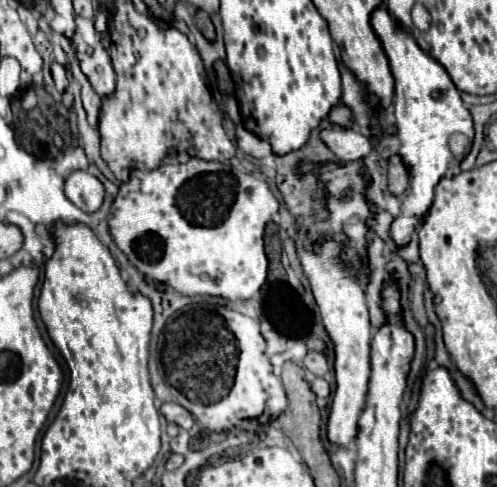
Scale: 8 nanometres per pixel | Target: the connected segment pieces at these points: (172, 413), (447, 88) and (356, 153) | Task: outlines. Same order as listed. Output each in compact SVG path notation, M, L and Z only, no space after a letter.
M163 403L161 405L161 415L171 423L177 423L179 427L183 427L183 429L191 429L193 425L195 425L195 421L193 421L193 417L191 417L191 413L187 411L187 409L183 409L181 405L177 405L177 403Z
M377 7L371 13L371 27L381 39L381 45L389 57L391 73L395 77L393 109L397 119L397 137L401 139L399 155L403 157L403 163L409 167L411 175L411 193L403 203L403 215L391 225L391 237L395 243L405 245L409 243L411 233L421 225L427 209L431 207L433 189L453 161L449 137L455 133L473 131L473 121L445 67L425 53L411 33L397 25L387 7Z
M323 129L319 137L341 161L363 159L373 151L371 139L353 129Z

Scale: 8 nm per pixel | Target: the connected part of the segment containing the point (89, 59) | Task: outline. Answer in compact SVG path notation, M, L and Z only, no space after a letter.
M95 47L91 53L75 51L75 57L81 65L81 71L89 79L91 87L101 95L111 95L115 89L115 71L109 61L109 53L105 47Z

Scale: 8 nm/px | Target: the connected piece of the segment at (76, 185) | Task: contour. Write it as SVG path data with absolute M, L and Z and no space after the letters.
M73 171L65 179L65 195L79 209L91 213L101 207L105 189L103 183L97 177L93 177L89 171Z

